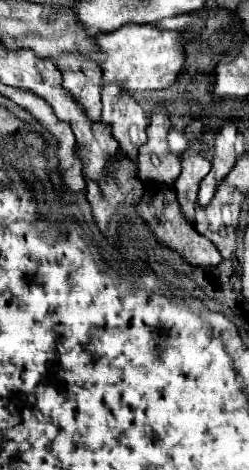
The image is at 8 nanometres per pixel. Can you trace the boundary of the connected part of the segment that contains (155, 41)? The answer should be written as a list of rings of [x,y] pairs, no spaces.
[[[129,23],[129,25],[123,25],[121,29],[117,29],[113,33],[99,35],[97,37],[97,45],[101,47],[101,51],[105,55],[105,61],[101,63],[103,85],[119,83],[129,93],[143,91],[143,89],[167,89],[183,73],[183,65],[185,65],[185,37],[179,31],[163,31],[163,29],[153,27],[153,25]]]

